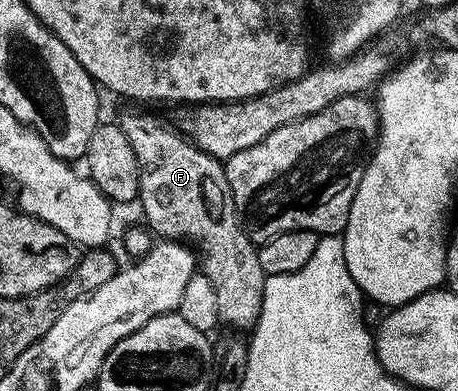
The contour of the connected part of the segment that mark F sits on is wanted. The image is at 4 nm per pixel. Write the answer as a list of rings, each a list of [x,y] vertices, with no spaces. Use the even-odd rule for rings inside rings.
[[[124,111],[118,118],[118,125],[122,129],[122,133],[126,133],[126,141],[130,141],[130,149],[134,149],[134,157],[138,157],[138,169],[140,170],[140,197],[138,206],[144,210],[143,222],[157,236],[166,239],[175,239],[177,241],[187,241],[194,245],[198,252],[199,258],[202,260],[202,274],[207,277],[214,289],[218,293],[218,309],[216,312],[220,314],[220,323],[226,325],[229,323],[229,328],[232,329],[251,329],[256,326],[256,319],[260,316],[262,309],[262,297],[264,296],[264,281],[265,273],[262,269],[262,261],[258,261],[258,247],[254,240],[244,231],[244,224],[240,222],[240,216],[236,214],[236,206],[234,205],[234,197],[230,193],[230,181],[224,172],[224,163],[216,159],[212,155],[207,155],[201,147],[197,147],[187,135],[181,133],[175,126],[167,127],[162,120],[156,115],[143,115],[140,111]]]

